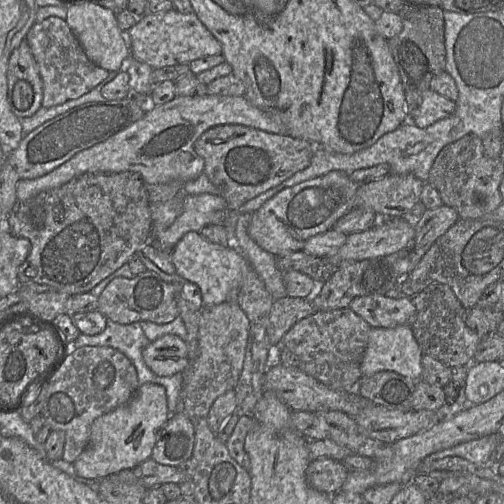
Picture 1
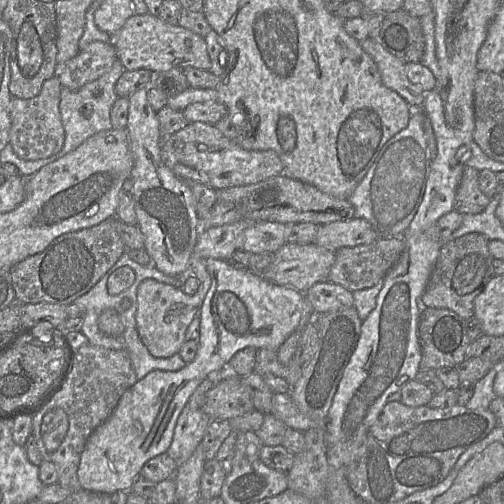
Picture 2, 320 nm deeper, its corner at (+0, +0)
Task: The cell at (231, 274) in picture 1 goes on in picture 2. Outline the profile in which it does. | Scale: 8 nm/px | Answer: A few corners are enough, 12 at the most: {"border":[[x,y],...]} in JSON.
{"border":[[208,258],[198,350],[151,371],[90,434],[83,489],[128,492],[204,379],[277,351],[304,293]]}

